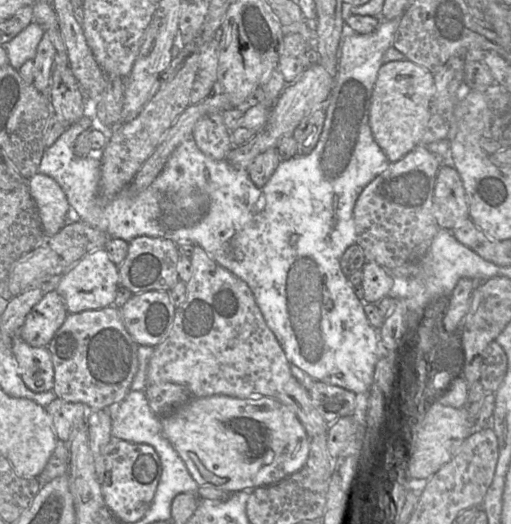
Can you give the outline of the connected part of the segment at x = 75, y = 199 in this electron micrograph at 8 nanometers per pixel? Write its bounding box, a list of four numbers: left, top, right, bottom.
[39,16,401,394]

